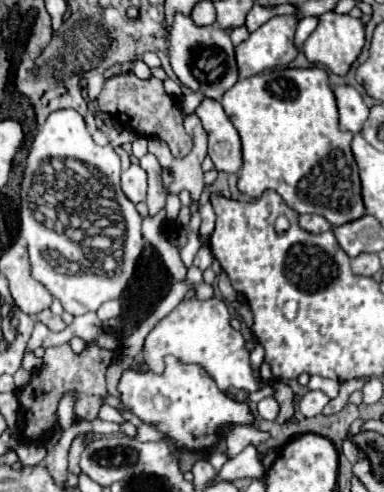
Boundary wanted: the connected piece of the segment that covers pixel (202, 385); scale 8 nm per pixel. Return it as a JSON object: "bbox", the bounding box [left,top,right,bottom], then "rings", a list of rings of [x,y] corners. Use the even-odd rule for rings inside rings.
{"bbox":[119,356,253,452],"rings":[[[121,356],[119,366],[123,368],[123,376],[119,382],[121,400],[127,404],[135,416],[143,422],[155,426],[161,432],[173,436],[179,448],[187,450],[203,450],[207,452],[217,440],[217,428],[223,424],[253,424],[253,414],[245,402],[231,400],[225,392],[221,392],[201,368],[193,364],[181,364],[173,356],[167,356],[165,372],[137,372],[131,368],[133,358]]]}

